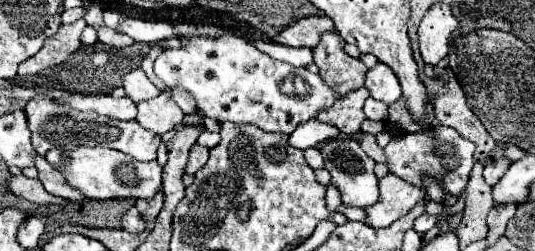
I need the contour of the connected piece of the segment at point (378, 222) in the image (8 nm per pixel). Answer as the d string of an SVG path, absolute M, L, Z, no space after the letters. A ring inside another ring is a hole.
M394 173L382 177L378 181L378 187L380 187L380 199L372 207L364 209L366 211L364 223L374 229L388 227L426 197L424 189L410 185L408 181L396 177Z

